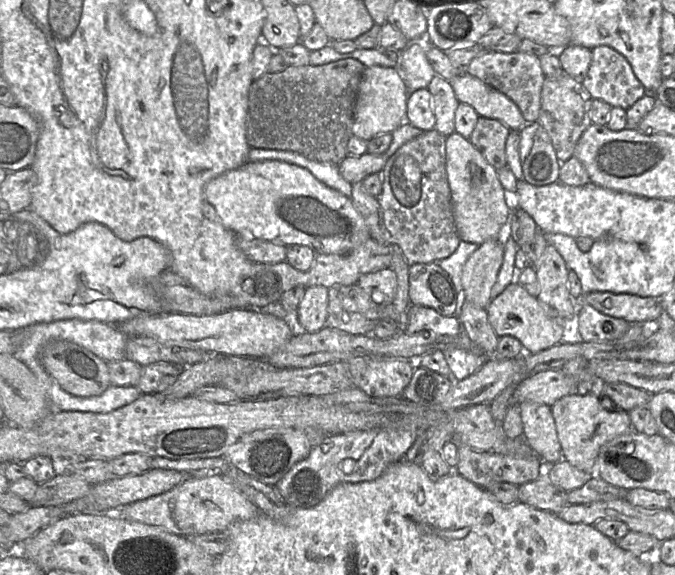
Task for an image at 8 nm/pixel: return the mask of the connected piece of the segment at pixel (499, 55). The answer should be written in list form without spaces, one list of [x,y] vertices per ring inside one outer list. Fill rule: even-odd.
[[[486,51],[474,58],[465,71],[510,98],[519,107],[527,124],[538,122],[541,92],[545,81],[539,57],[518,51],[513,53]]]

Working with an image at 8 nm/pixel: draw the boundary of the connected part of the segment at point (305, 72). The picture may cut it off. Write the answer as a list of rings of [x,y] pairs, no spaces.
[[[346,58],[330,62],[324,65],[289,65],[281,72],[267,72],[261,77],[254,79],[249,88],[248,112],[246,120],[246,138],[250,147],[275,150],[285,150],[299,153],[309,160],[339,164],[348,156],[347,145],[353,136],[354,106],[358,93],[359,84],[365,70],[365,65],[354,58]]]

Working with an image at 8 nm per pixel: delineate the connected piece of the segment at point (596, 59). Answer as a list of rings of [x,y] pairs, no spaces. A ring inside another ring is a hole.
[[[609,46],[591,49],[592,61],[582,86],[592,99],[627,110],[647,91],[626,58]]]

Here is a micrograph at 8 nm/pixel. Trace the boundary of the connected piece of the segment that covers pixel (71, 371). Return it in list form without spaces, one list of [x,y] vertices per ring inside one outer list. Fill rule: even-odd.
[[[50,340],[40,351],[40,360],[45,370],[68,393],[79,397],[102,394],[111,384],[108,364],[90,350],[67,340]]]

